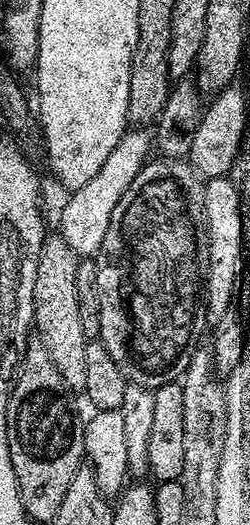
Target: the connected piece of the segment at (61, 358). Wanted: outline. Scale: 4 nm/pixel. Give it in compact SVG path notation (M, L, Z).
M53 233L43 240L38 256L37 278L34 280L34 319L38 340L49 351L49 357L68 390L79 393L85 385L85 347L88 338L81 326L78 314L76 267L79 258L58 234Z

